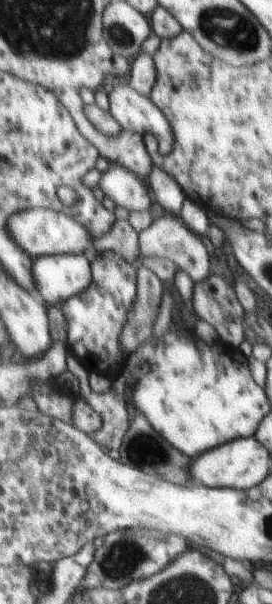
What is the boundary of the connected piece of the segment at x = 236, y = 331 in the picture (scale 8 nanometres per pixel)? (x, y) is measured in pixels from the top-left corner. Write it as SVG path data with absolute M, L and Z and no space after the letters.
M208 275L203 281L193 284L191 299L192 312L198 319L209 323L216 330L218 341L223 345L236 347L249 337L245 322L245 312L237 299L234 287L229 285L223 276Z

